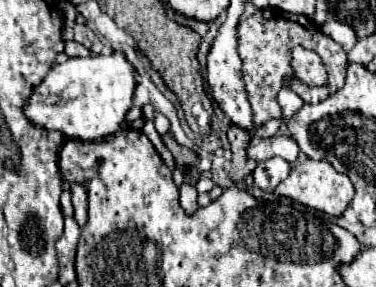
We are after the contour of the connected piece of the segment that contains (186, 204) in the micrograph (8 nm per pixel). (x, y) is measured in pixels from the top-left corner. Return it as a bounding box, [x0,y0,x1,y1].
[180,183,198,213]

